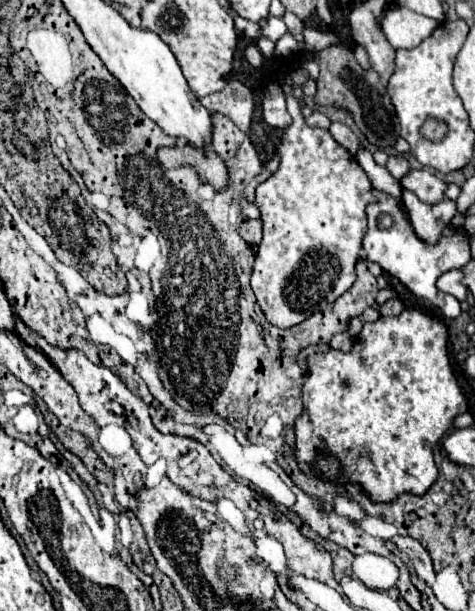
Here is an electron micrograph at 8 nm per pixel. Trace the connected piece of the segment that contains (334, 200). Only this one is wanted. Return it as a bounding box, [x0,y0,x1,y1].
[252,76,372,328]

